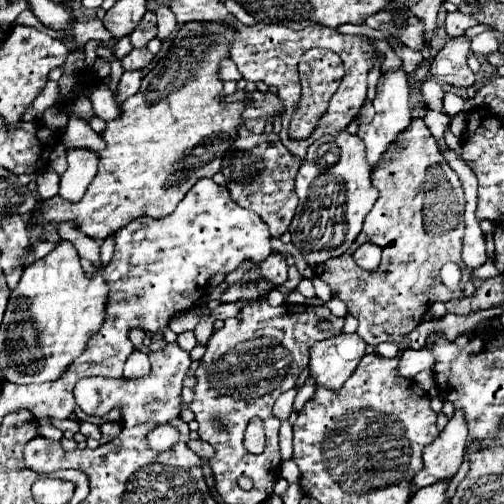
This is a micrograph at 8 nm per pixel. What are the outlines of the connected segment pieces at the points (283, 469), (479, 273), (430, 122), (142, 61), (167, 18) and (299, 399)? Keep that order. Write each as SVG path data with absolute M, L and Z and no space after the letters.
M288 459L288 461L282 463L280 467L280 475L290 484L299 483L300 481L300 471L292 459Z
M488 259L482 267L474 269L474 275L476 275L476 277L482 277L482 279L490 279L490 277L496 277L496 275L498 275L498 269L494 267L494 261Z
M430 109L430 111L426 111L424 123L426 123L426 127L432 131L432 135L434 135L440 143L444 143L444 131L446 131L446 127L448 127L448 123L450 123L448 115Z
M132 49L124 59L122 59L122 67L124 71L140 71L144 67L148 67L152 63L154 55L148 49Z
M158 3L158 7L152 7L152 11L158 17L158 39L166 41L178 27L178 21L174 19L174 13L170 11L170 7Z
M306 377L304 385L298 389L298 395L296 395L296 401L294 401L294 409L300 411L304 407L304 403L314 395L314 391L316 391L314 383L310 383L310 377Z

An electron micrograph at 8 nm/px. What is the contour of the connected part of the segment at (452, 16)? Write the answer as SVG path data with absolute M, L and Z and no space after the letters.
M448 13L446 15L446 33L450 37L458 37L458 35L464 35L464 31L468 27L474 27L476 25L476 19L470 15L470 13Z

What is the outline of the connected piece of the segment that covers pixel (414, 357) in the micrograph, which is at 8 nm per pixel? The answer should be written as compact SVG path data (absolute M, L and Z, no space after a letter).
M408 349L400 355L400 363L398 363L398 373L402 377L414 377L416 373L424 371L424 369L432 369L434 367L434 359L426 349Z

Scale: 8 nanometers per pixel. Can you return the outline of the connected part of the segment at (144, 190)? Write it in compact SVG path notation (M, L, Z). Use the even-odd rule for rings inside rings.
M184 23L178 27L172 47L164 59L156 63L152 71L146 73L142 85L134 97L122 103L120 117L108 121L106 129L100 133L106 147L98 151L98 173L90 183L86 195L80 203L70 203L60 195L46 199L36 215L28 215L28 223L36 225L60 225L70 221L74 227L84 231L92 239L106 239L114 235L122 225L138 217L160 219L170 215L190 187L204 177L214 177L220 171L222 157L236 139L236 127L242 121L244 103L222 105L224 91L218 79L218 63L228 55L228 45L234 39L234 31L220 23Z

